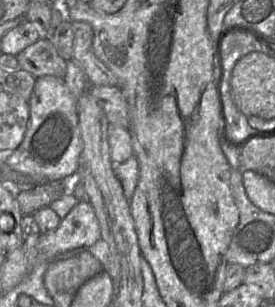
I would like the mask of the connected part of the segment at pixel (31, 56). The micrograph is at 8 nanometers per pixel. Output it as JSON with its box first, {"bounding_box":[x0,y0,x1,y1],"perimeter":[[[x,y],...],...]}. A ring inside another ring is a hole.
{"bounding_box":[16,37,66,79],"perimeter":[[[42,37],[34,44],[16,55],[19,69],[35,76],[54,76],[63,79],[66,73],[66,61],[61,58],[54,46]]]}

